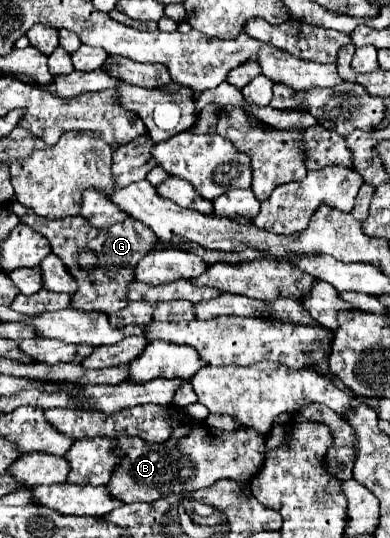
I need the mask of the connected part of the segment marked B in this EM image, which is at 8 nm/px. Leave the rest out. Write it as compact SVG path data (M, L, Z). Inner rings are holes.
M204 426L202 430L192 430L186 438L166 440L162 444L150 444L138 436L122 436L118 450L122 464L108 482L110 492L122 502L154 502L170 494L212 486L220 478L236 482L252 480L264 464L266 438L254 434L254 430L224 432Z

